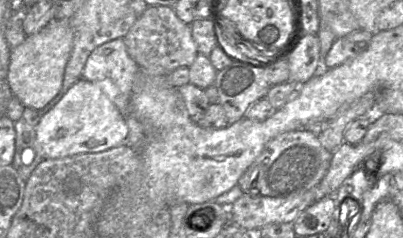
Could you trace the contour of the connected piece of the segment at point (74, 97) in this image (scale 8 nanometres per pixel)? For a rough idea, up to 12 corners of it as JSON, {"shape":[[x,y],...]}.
{"shape":[[78,80],[37,126],[44,159],[123,144],[126,116]]}

